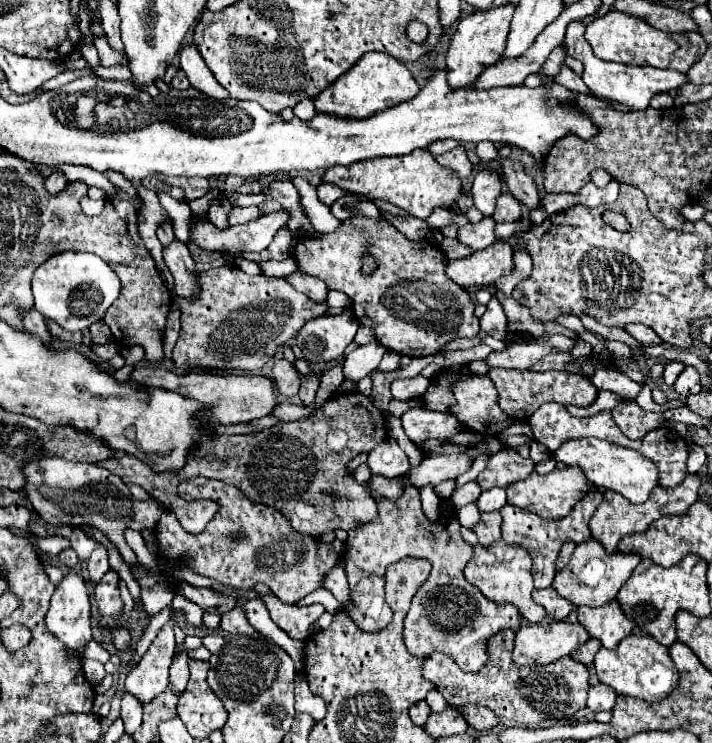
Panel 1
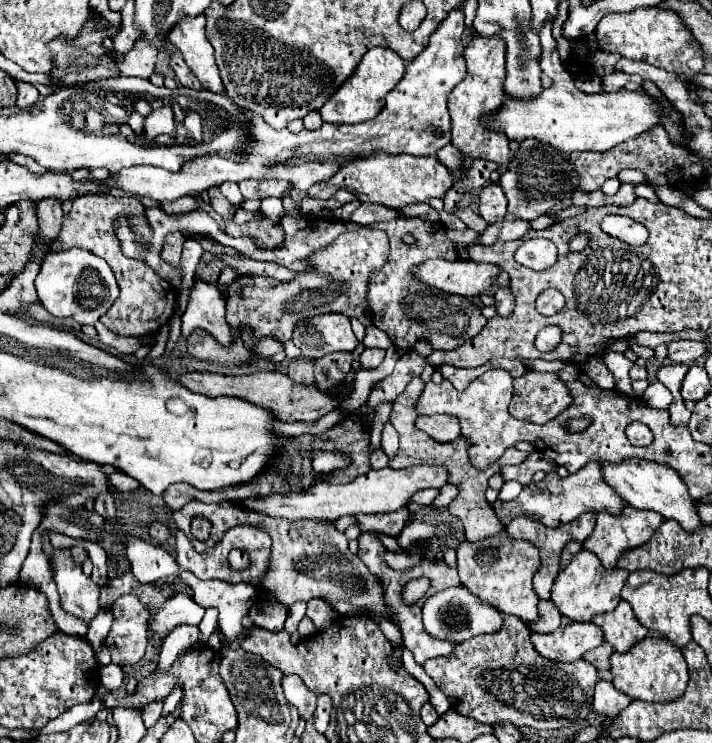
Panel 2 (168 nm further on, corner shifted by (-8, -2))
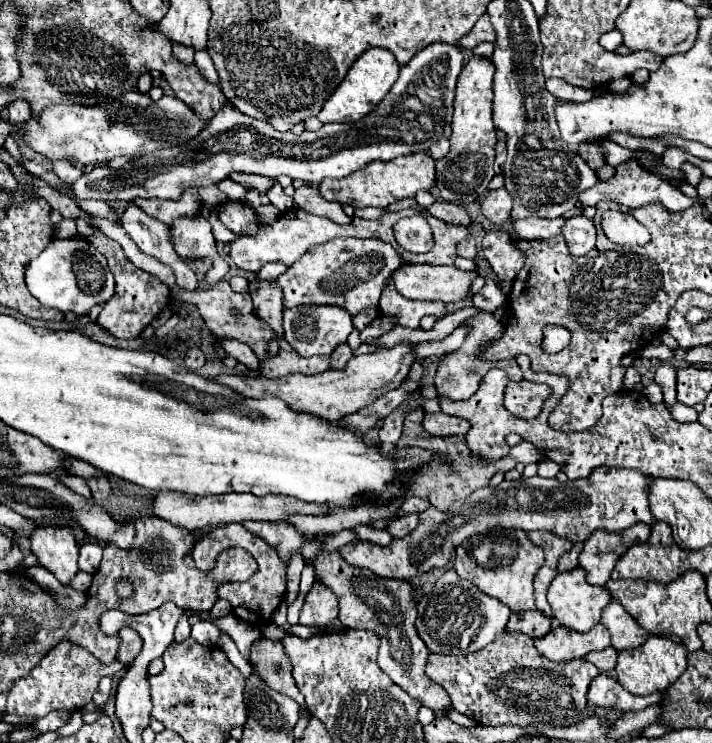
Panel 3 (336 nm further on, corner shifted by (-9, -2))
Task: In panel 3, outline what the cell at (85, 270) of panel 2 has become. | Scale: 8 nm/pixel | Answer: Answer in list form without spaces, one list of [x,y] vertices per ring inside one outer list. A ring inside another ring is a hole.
[[[74,236],[74,238],[68,238],[68,240],[54,238],[34,260],[30,260],[30,264],[26,268],[26,288],[36,300],[40,300],[48,308],[58,308],[62,312],[72,310],[76,314],[88,314],[94,304],[108,302],[112,298],[112,294],[114,294],[114,276],[108,270],[106,258],[82,236]]]

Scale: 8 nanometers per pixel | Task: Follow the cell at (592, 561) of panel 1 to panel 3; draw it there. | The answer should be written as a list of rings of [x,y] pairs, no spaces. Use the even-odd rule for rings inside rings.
[[[574,568],[570,572],[558,574],[550,588],[548,588],[548,604],[552,608],[552,618],[558,620],[562,626],[576,630],[576,632],[588,632],[600,622],[602,608],[610,602],[610,592],[604,586],[590,586],[584,578],[582,568]]]

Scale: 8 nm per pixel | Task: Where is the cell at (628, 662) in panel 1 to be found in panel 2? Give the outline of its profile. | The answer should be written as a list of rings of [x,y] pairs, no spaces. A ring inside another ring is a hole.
[[[647,636],[631,646],[629,652],[611,654],[611,676],[613,686],[619,688],[633,700],[645,702],[673,702],[677,700],[689,682],[687,662],[677,646],[673,646],[663,636]]]

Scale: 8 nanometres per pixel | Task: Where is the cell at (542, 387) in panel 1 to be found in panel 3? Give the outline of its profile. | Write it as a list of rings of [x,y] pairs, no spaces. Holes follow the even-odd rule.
[[[528,380],[522,382],[508,382],[504,390],[504,406],[518,418],[532,420],[540,414],[544,400],[548,398],[550,390],[544,384],[534,384]]]

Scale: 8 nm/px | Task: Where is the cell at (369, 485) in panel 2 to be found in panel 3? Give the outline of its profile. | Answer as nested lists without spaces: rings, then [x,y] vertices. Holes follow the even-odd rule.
[[[156,492],[152,496],[152,512],[154,516],[180,526],[188,532],[194,530],[206,530],[212,526],[224,526],[230,522],[244,522],[244,520],[268,520],[268,522],[276,522],[276,520],[284,520],[290,514],[310,514],[310,516],[320,516],[320,514],[328,514],[330,508],[326,506],[318,506],[318,504],[308,504],[308,502],[300,502],[296,498],[282,498],[282,496],[254,496],[254,494],[222,494],[222,496],[188,496],[188,494],[180,494],[180,492]]]

